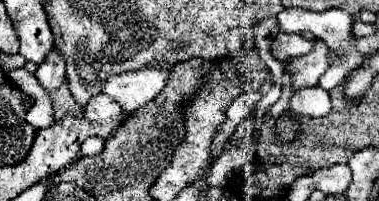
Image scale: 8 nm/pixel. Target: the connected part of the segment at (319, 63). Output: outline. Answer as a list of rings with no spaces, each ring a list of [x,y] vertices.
[[[319,39],[315,41],[315,49],[311,53],[283,63],[283,71],[289,73],[291,77],[293,91],[299,91],[303,87],[313,87],[327,67],[329,67],[327,45]]]

